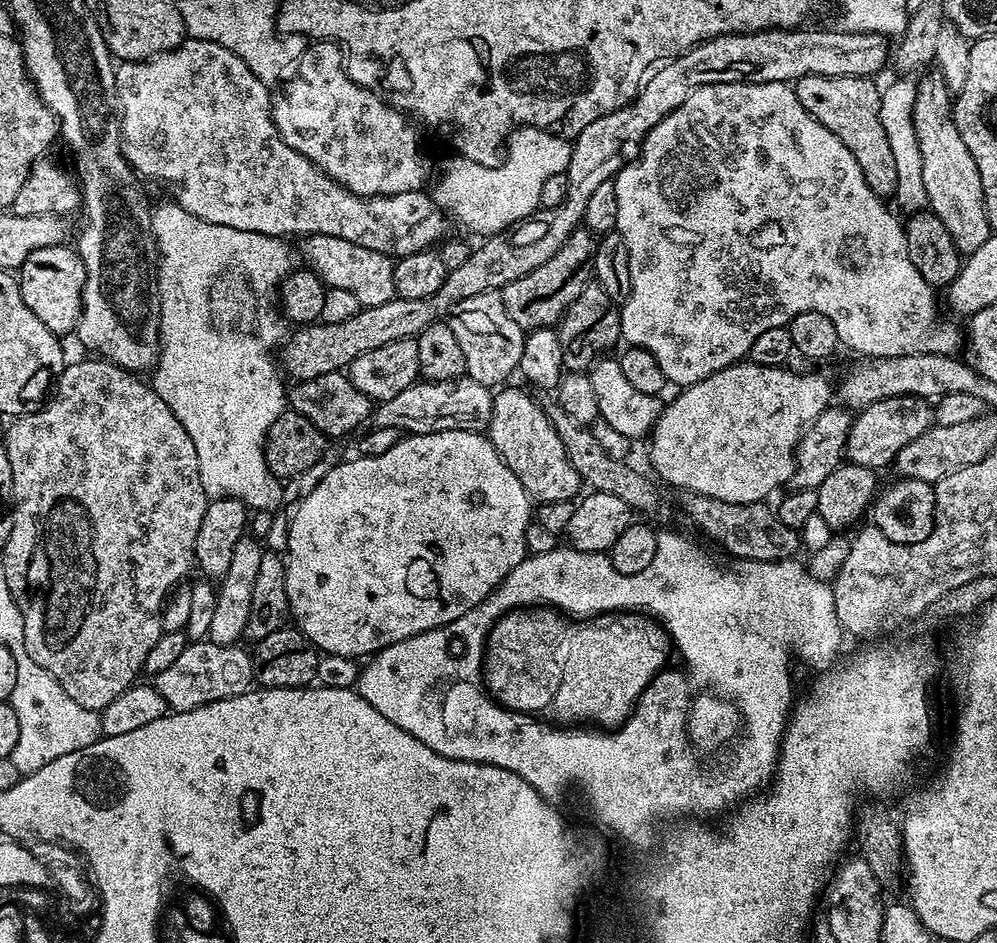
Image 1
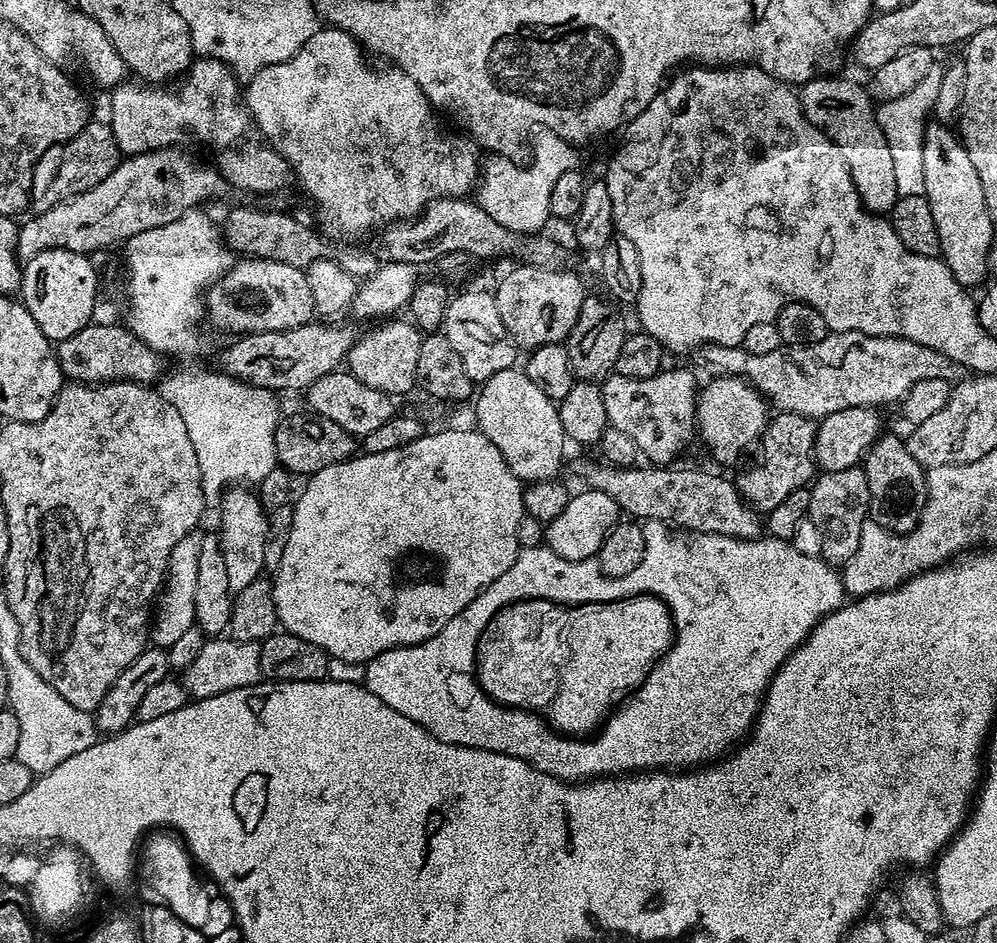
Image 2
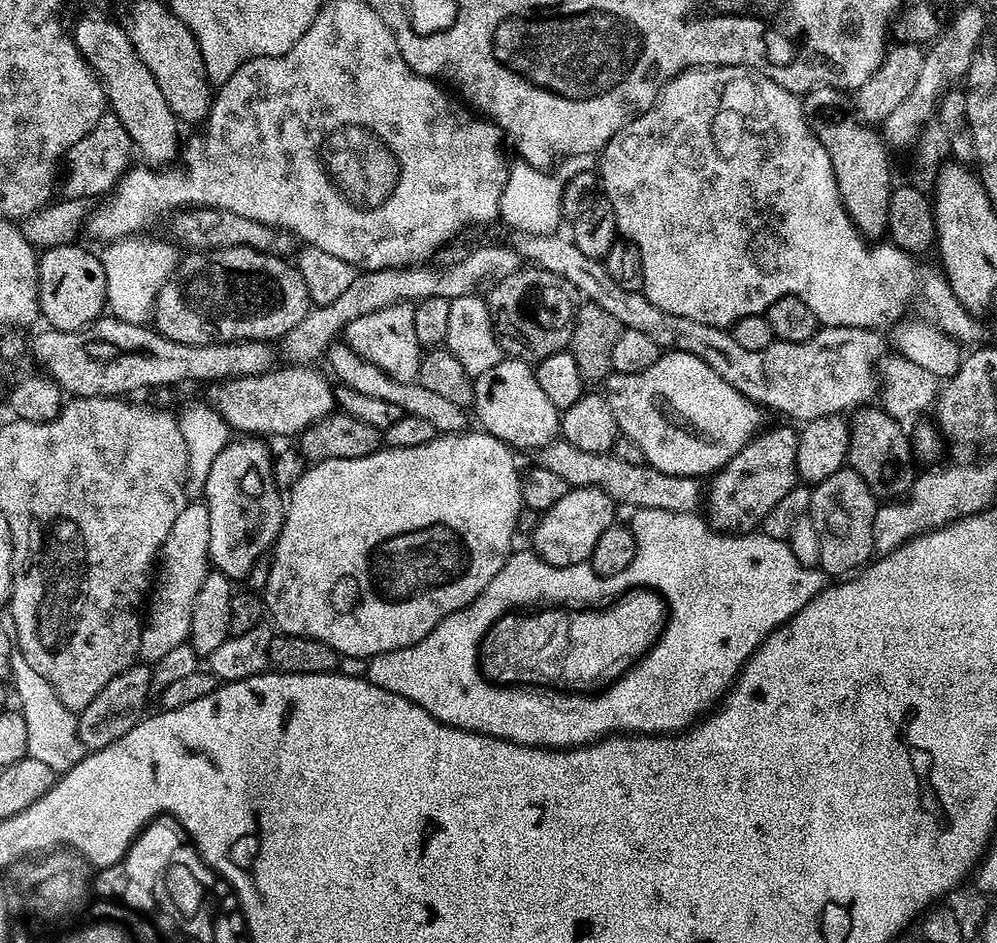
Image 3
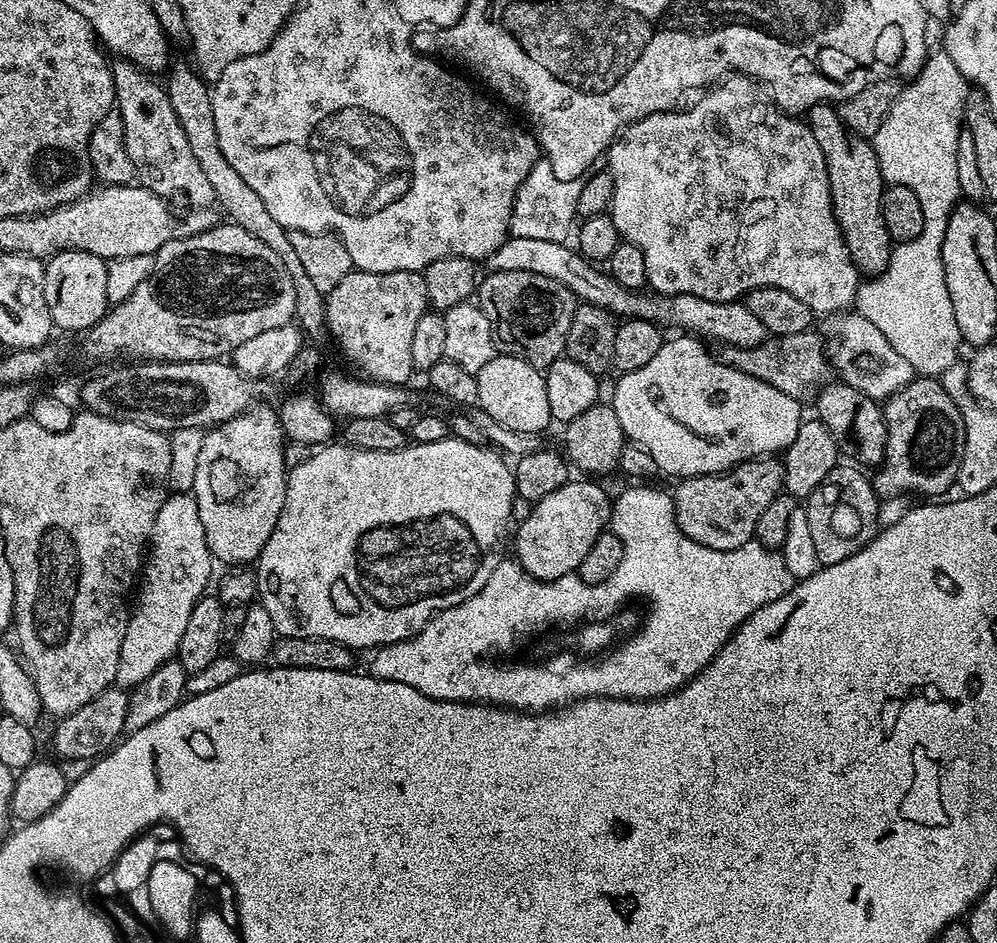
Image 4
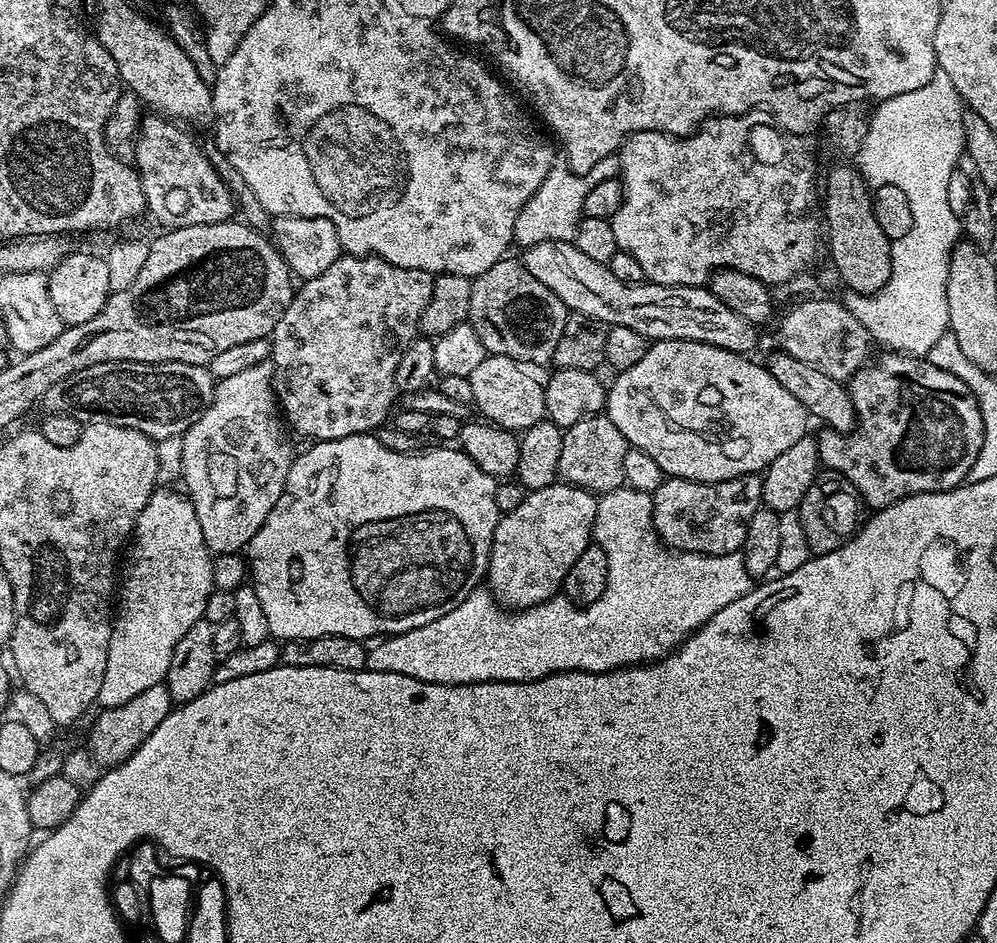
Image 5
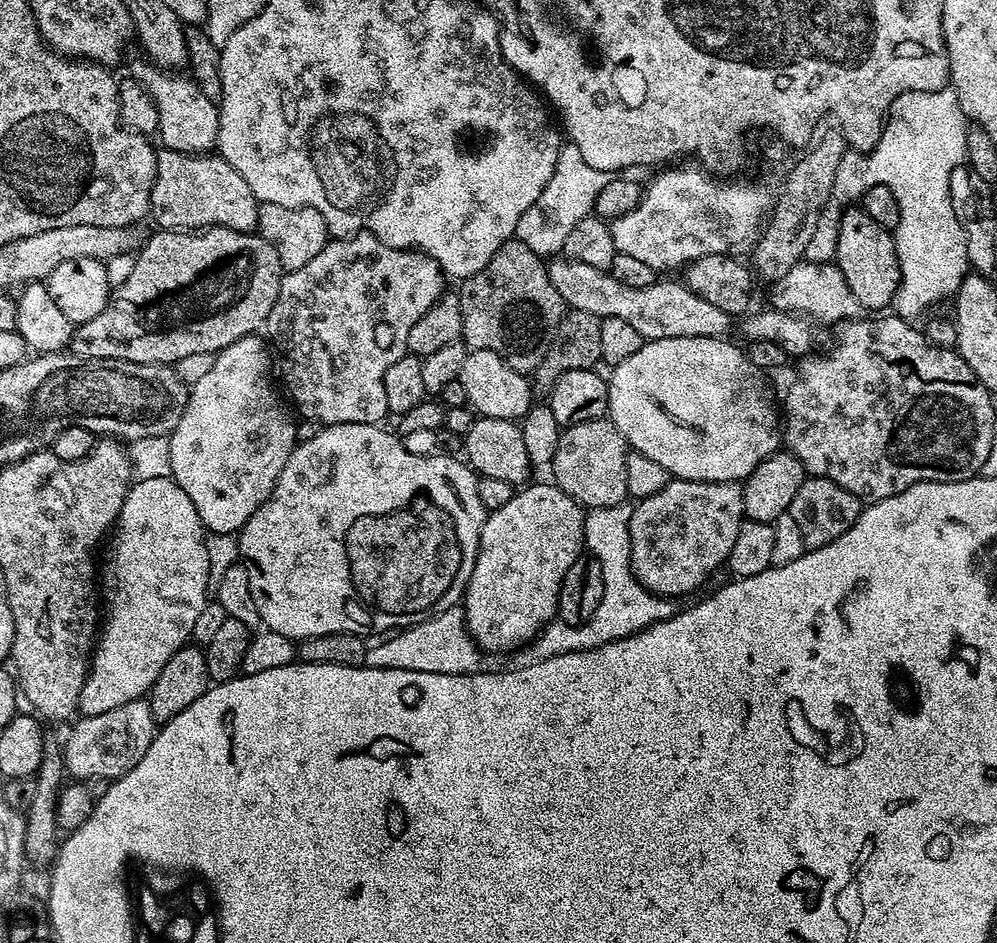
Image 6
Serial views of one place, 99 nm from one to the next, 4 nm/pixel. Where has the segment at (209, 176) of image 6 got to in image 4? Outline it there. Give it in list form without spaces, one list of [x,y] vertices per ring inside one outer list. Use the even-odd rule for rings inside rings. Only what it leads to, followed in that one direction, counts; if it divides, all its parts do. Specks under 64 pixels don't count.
[[[116,58],[111,65],[116,87],[115,107],[122,118],[126,154],[130,154],[130,162],[134,162],[139,183],[177,209],[209,207],[216,195],[210,190],[206,174],[202,174],[202,166],[198,166],[198,158],[190,151],[190,142],[186,142],[186,133],[174,115],[174,106],[170,106],[165,85],[129,60]]]

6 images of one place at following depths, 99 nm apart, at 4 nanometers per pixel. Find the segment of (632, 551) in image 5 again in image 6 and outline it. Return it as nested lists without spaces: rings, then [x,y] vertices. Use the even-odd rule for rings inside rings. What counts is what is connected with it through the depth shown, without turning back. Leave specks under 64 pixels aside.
[[[627,507],[597,508],[594,516],[600,524],[608,524],[601,530],[601,540],[597,542],[594,555],[596,561],[602,566],[602,578],[604,579],[604,593],[598,610],[584,624],[565,624],[557,618],[540,631],[539,636],[531,645],[523,649],[524,660],[545,660],[554,658],[558,654],[570,654],[571,652],[585,652],[591,648],[597,648],[603,644],[609,644],[615,640],[621,640],[641,632],[658,620],[669,620],[674,611],[671,599],[656,596],[632,577],[632,563],[630,562],[630,534],[628,533]],[[457,606],[432,616],[420,624],[393,631],[386,642],[369,648],[364,664],[370,668],[393,668],[394,670],[418,670],[434,674],[458,674],[467,676],[479,669],[482,649],[472,640],[468,623],[464,620],[463,607]]]

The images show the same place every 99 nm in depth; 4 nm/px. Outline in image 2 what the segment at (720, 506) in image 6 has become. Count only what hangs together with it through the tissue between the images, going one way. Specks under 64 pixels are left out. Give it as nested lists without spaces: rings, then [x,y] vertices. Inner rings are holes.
[[[777,411],[775,415],[769,419],[768,426],[765,428],[764,433],[761,434],[758,447],[755,449],[755,452],[757,451],[756,461],[754,461],[740,477],[735,477],[734,480],[736,488],[740,491],[740,495],[743,496],[757,512],[766,514],[770,510],[774,510],[774,506],[782,503],[788,495],[794,494],[794,490],[805,487],[805,485],[813,479],[814,473],[817,471],[816,461],[812,459],[816,425],[817,421],[813,419],[813,417],[794,414],[793,412]]]

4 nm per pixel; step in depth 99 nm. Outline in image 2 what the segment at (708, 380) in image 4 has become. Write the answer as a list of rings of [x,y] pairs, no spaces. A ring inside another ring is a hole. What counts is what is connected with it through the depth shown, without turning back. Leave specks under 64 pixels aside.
[[[672,368],[654,374],[654,378],[626,378],[615,374],[603,381],[604,401],[609,425],[634,438],[637,449],[649,456],[653,465],[668,466],[672,460],[688,444],[688,439],[693,439],[696,428],[696,402],[698,399],[698,383],[684,368]]]

